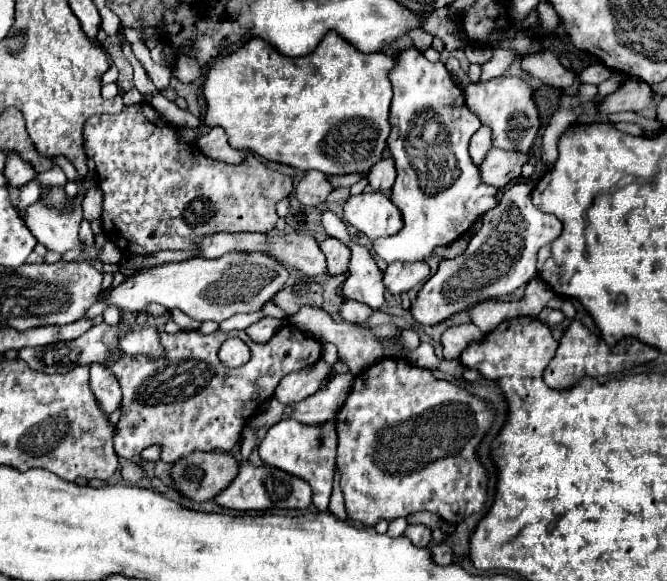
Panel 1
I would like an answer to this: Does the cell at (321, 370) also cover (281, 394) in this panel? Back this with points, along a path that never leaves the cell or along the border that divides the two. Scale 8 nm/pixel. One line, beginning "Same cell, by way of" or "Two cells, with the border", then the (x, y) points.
Same cell, by way of (301, 382)

